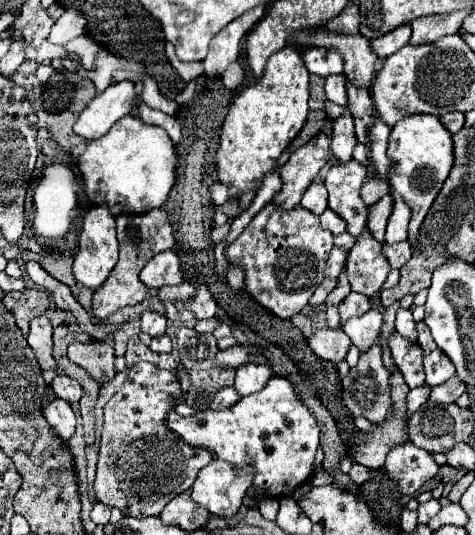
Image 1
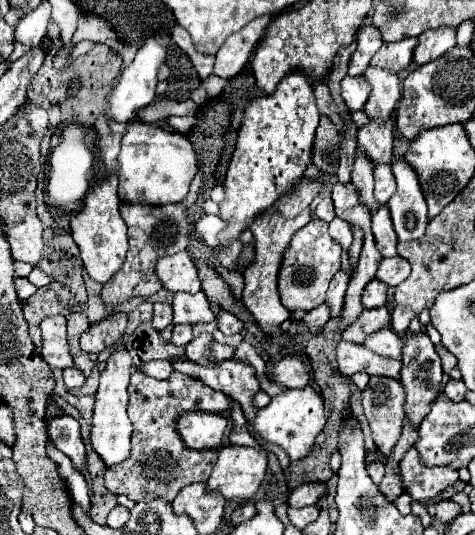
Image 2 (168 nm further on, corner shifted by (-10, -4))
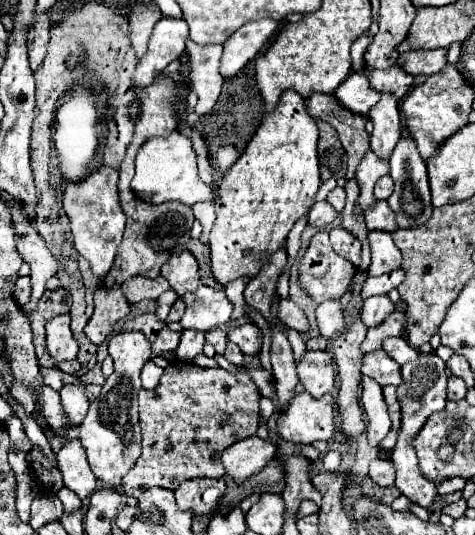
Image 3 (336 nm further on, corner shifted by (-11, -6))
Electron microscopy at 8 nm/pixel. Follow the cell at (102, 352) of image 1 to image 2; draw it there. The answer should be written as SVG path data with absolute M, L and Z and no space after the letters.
M121 312L113 314L105 320L101 320L101 324L95 324L89 330L85 330L81 334L79 346L87 354L101 354L105 348L119 344L125 330L127 330L127 316Z

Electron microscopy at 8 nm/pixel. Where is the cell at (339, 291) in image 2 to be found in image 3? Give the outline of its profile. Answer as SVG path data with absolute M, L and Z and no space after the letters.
M340 300L322 302L318 306L318 310L316 310L316 318L318 318L320 334L328 342L332 342L332 338L336 338L336 334L342 334L346 330L346 322L344 322L344 314L342 314Z

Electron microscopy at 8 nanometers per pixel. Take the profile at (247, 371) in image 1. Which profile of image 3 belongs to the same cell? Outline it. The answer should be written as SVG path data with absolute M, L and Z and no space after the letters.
M306 352L306 356L296 362L296 368L300 382L314 398L328 394L334 388L336 366L330 352Z

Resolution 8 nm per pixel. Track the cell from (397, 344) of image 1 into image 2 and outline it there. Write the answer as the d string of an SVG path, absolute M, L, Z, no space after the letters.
M337 342L335 346L335 356L337 356L337 366L339 372L345 376L353 376L355 372L367 372L367 374L377 374L377 376L389 376L399 380L401 372L401 360L391 360L391 358L381 358L361 344L351 344L351 342Z

